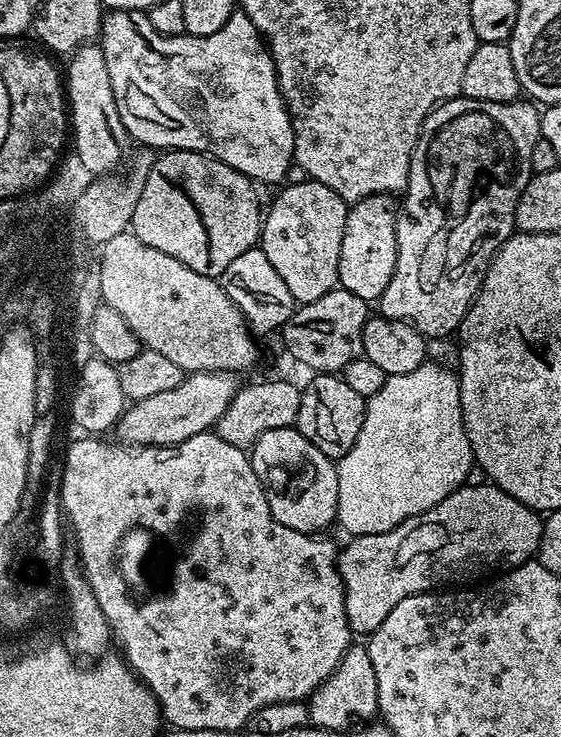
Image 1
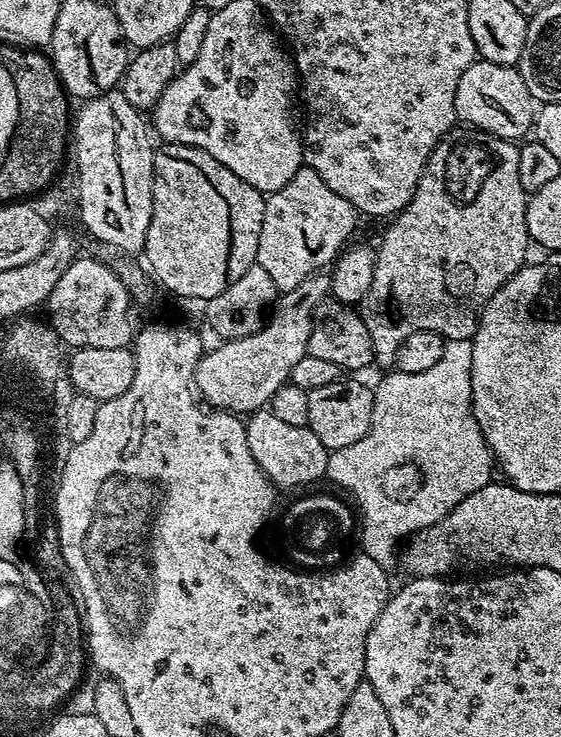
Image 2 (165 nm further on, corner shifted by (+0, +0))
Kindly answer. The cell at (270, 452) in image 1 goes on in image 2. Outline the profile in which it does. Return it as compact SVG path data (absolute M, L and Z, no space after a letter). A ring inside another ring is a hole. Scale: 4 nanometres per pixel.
M261 410L253 412L247 417L246 427L248 429L248 445L250 454L254 454L254 462L277 489L300 488L303 484L312 484L315 480L324 480L328 470L329 449L322 446L322 442L312 433L311 428L307 426L290 426L290 422L282 422L271 410Z

